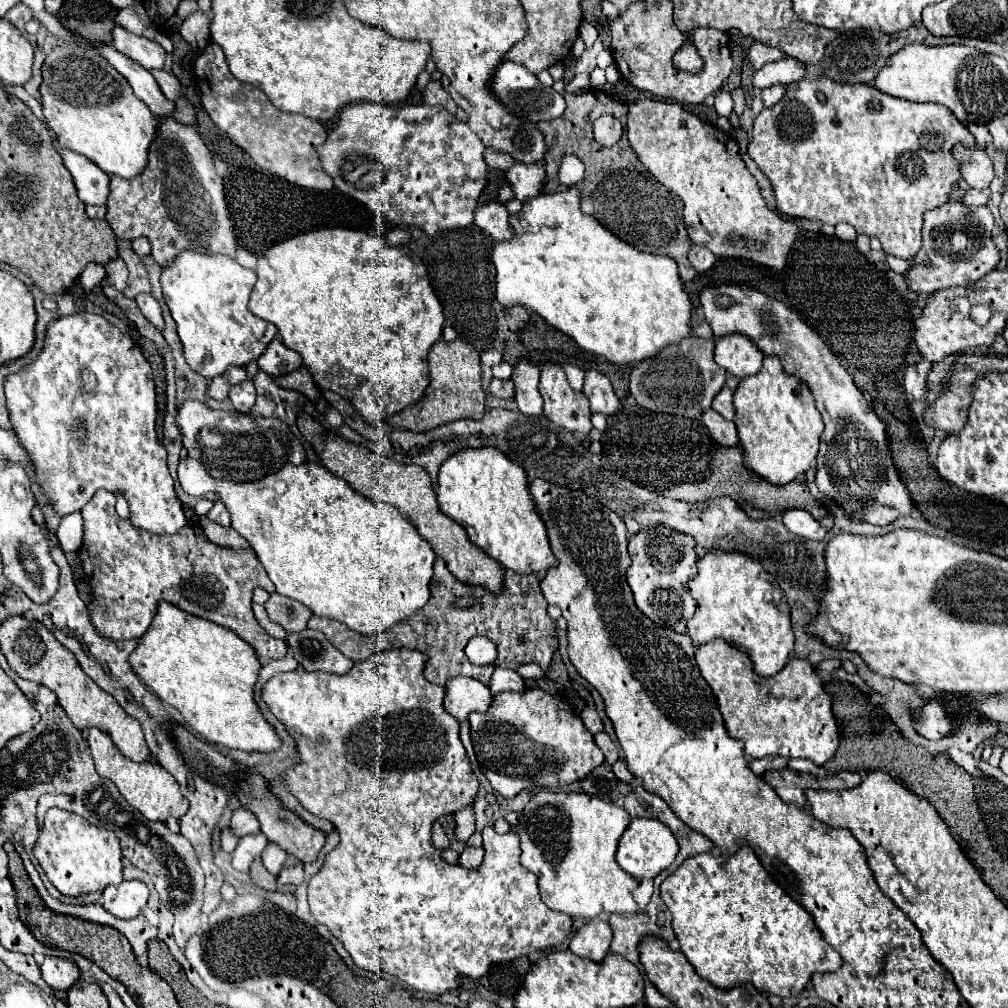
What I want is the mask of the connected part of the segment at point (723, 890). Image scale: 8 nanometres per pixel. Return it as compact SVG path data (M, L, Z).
M743 846L731 856L707 852L687 858L661 884L661 900L673 914L673 930L681 952L693 968L715 986L731 988L741 982L751 982L757 990L767 994L781 998L797 996L815 972L831 972L843 964L841 954L823 940L813 916L779 888L749 846Z

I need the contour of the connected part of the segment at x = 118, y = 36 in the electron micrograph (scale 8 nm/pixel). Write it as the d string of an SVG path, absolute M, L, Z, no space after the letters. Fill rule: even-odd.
M121 26L113 28L113 46L115 46L115 50L121 50L121 54L135 60L137 64L141 64L147 70L163 68L163 62L167 56L163 46L157 44L155 40L135 36L135 34L123 30Z

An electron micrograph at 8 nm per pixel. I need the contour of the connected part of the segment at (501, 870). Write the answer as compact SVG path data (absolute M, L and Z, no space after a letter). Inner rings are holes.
M401 648L401 650L387 650L387 652L379 652L373 654L369 660L365 662L357 662L349 674L337 676L337 674L327 674L327 672L283 672L283 674L275 674L265 686L263 686L263 700L269 704L269 710L285 724L287 732L295 738L297 742L297 750L301 754L301 762L295 770L287 770L287 786L291 790L291 794L295 794L301 804L321 816L333 822L333 826L339 830L341 834L341 842L335 850L331 850L327 854L327 860L323 862L321 870L311 878L309 882L309 908L311 914L315 916L317 922L325 924L329 928L329 932L343 944L343 948L351 954L353 962L369 972L387 972L399 980L403 980L405 984L409 984L411 988L415 988L421 992L431 992L431 994L443 994L453 990L455 986L455 978L469 976L469 978L481 978L491 964L497 962L511 962L515 958L521 956L529 956L533 952L545 952L545 950L553 950L555 944L561 944L569 932L571 932L571 922L573 918L561 912L553 912L549 910L539 896L539 888L537 888L537 878L527 872L521 862L519 862L519 836L515 832L509 831L504 835L495 832L492 826L484 828L482 831L482 848L485 851L483 856L483 866L479 870L467 870L461 866L453 866L447 864L441 858L441 852L431 844L431 824L445 814L455 814L461 808L469 806L477 794L479 782L477 776L473 774L473 768L469 764L467 752L459 740L459 722L449 716L443 710L443 696L445 696L445 688L431 684L425 676L425 658L427 654L419 652L419 650L409 650L409 648Z

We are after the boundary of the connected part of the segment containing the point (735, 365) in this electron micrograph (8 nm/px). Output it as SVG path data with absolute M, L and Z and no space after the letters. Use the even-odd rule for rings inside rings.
M729 334L715 340L715 362L727 372L745 378L761 370L763 352L743 334Z

